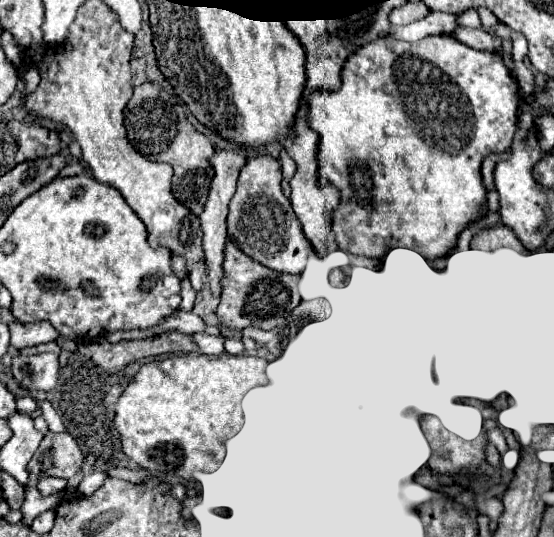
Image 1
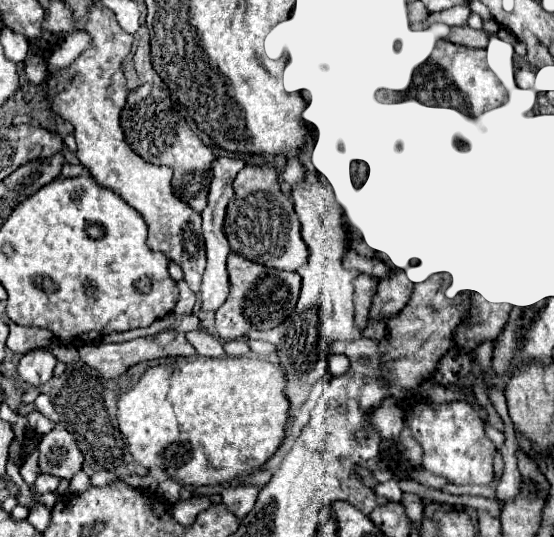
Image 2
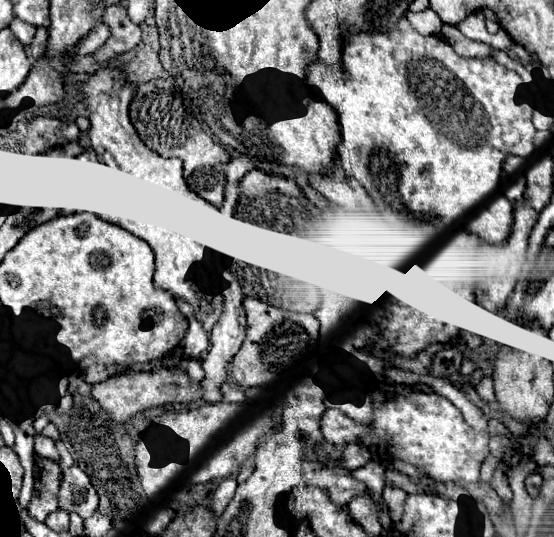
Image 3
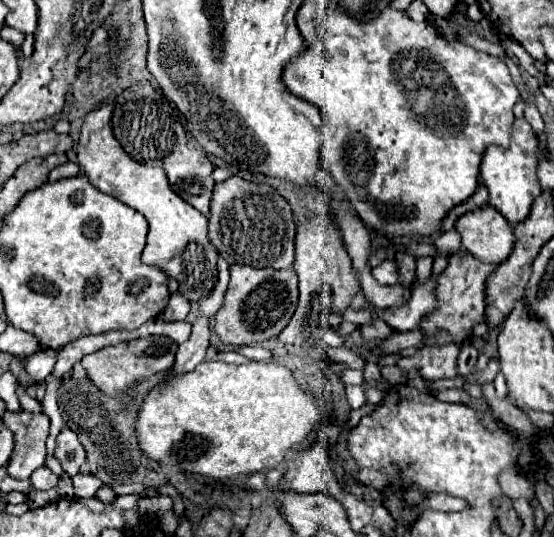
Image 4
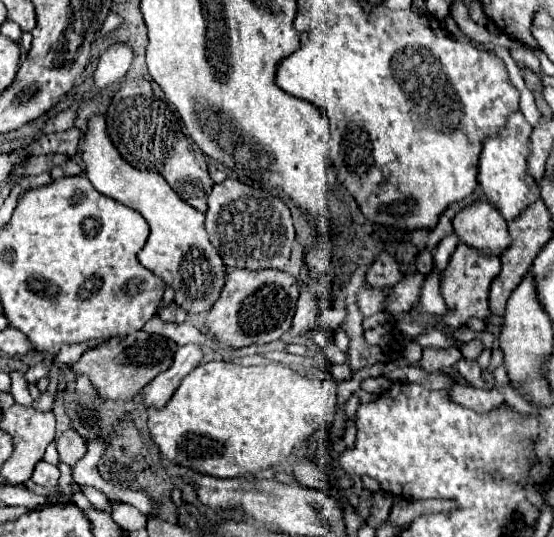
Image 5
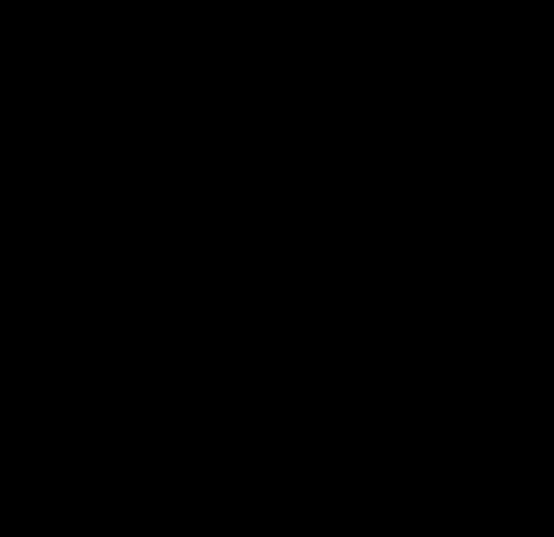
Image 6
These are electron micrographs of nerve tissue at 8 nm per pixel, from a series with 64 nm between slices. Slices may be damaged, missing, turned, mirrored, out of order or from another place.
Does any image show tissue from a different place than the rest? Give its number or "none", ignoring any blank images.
none

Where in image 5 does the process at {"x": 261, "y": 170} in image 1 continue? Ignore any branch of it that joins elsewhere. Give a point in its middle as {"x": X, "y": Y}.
{"x": 249, "y": 228}

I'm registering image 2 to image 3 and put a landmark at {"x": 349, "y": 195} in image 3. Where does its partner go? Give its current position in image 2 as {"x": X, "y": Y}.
{"x": 320, "y": 187}

